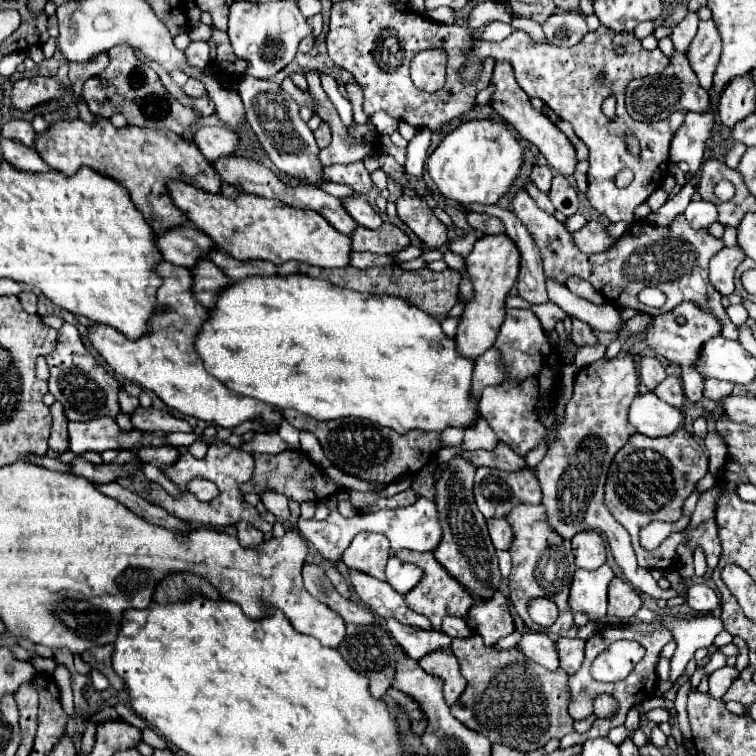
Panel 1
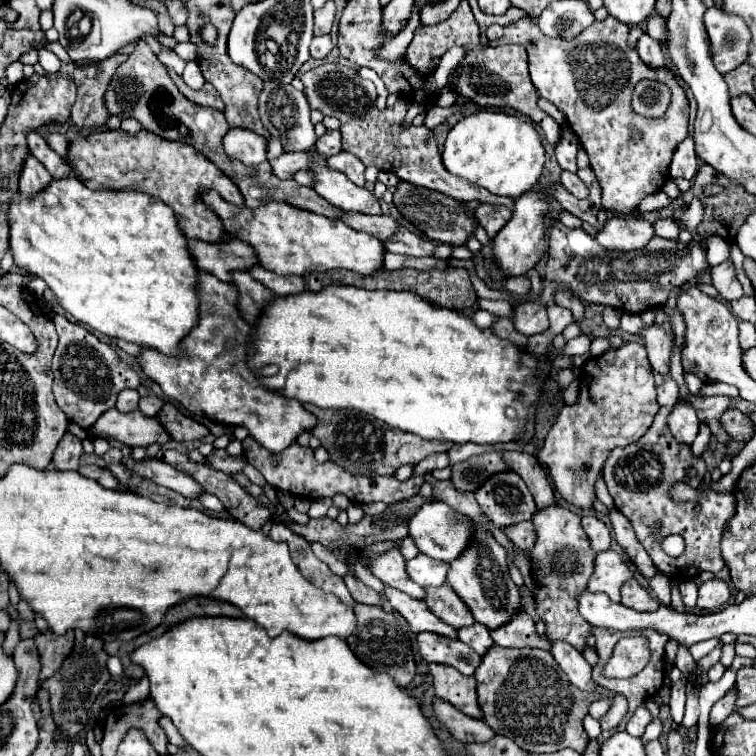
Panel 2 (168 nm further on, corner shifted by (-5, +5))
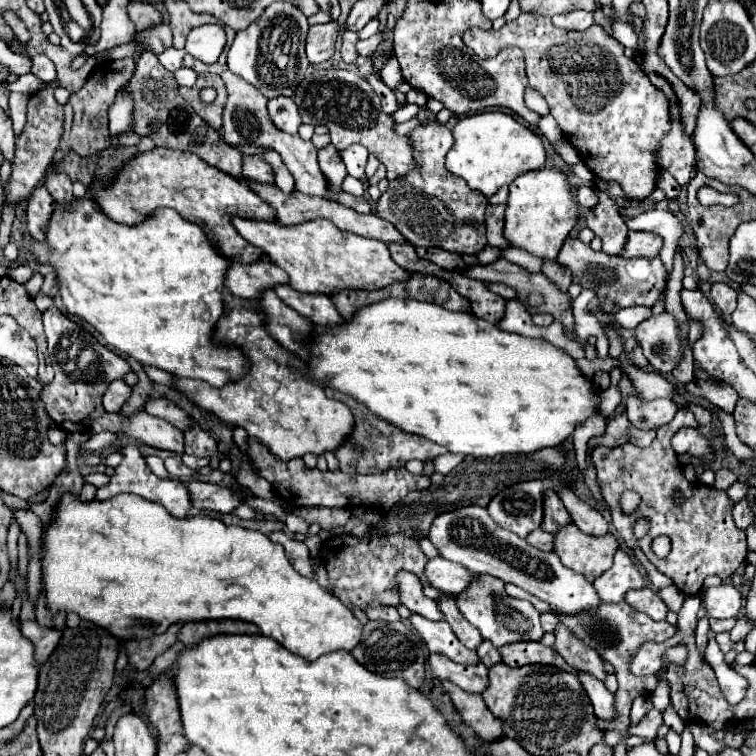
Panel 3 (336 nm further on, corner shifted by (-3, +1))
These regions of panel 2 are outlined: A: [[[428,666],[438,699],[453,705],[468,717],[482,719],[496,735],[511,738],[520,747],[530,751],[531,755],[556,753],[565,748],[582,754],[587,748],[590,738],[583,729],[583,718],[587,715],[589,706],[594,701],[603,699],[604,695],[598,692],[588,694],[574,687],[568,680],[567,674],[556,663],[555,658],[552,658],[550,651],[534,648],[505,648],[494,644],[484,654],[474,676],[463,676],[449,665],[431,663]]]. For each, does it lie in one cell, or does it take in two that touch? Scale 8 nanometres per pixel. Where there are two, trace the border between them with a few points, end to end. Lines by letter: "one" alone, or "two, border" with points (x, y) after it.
A: two, border (474, 676), (477, 702), (483, 715), (482, 718)

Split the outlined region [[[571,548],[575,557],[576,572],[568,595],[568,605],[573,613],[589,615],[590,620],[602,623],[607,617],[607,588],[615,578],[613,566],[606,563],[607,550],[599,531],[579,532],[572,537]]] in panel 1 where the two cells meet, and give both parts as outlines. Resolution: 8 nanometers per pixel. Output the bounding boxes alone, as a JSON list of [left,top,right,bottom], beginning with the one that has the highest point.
[[571,531,607,570],[568,563,615,623]]

